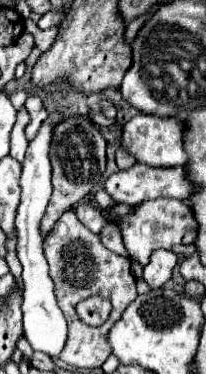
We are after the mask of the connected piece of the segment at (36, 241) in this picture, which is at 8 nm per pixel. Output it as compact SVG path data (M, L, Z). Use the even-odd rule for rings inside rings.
M54 111L48 115L48 119L42 123L38 135L30 141L30 147L26 151L26 159L22 163L22 177L20 177L20 187L22 187L22 199L18 205L16 213L16 229L18 229L18 259L24 267L22 271L22 285L24 285L24 337L28 339L30 347L34 351L46 353L50 357L58 357L62 347L66 345L66 319L56 303L54 295L54 283L48 275L48 263L42 251L42 235L38 223L42 221L42 215L46 211L48 199L52 195L52 185L50 185L50 143L52 143L52 133L58 123L62 123L66 117L60 111Z

